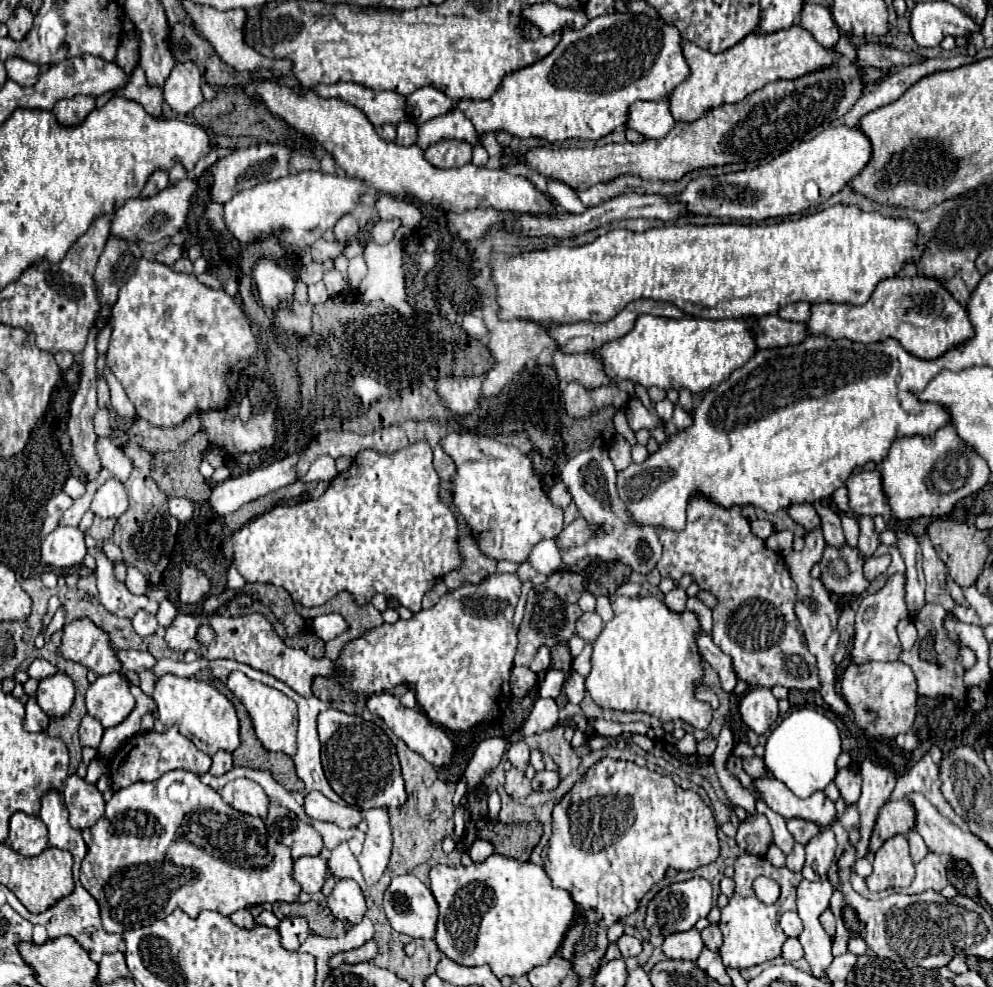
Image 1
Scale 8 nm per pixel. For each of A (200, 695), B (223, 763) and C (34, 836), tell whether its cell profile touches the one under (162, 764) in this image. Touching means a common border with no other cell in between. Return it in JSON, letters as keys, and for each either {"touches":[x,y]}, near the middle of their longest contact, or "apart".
{"A":{"touches":[179,731]},"B":{"touches":[210,765]},"C":"apart"}

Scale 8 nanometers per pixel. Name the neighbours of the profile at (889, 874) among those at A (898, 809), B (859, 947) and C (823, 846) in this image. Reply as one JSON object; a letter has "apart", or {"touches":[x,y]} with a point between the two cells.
{"A":{"touches":[888,839]},"B":"apart","C":"apart"}

